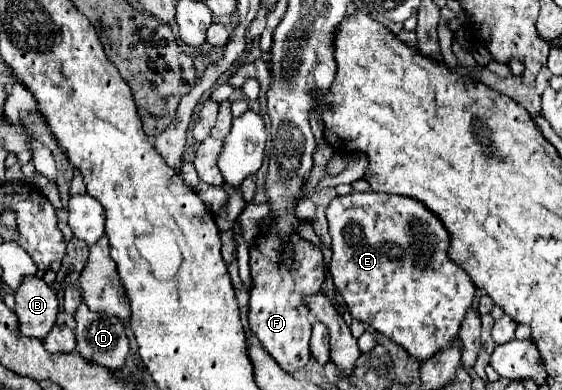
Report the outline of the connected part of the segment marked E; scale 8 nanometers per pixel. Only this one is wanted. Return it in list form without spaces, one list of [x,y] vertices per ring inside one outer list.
[[[352,192],[348,196],[336,196],[326,210],[326,218],[328,218],[328,226],[330,226],[332,252],[334,252],[332,262],[330,262],[330,272],[332,272],[332,278],[334,278],[334,286],[344,296],[344,302],[350,308],[352,316],[358,318],[358,320],[364,320],[366,324],[376,328],[380,334],[384,334],[386,338],[390,338],[392,342],[402,346],[412,360],[426,362],[428,358],[432,358],[440,350],[446,350],[458,338],[462,320],[464,320],[466,312],[472,308],[472,302],[474,302],[474,296],[476,296],[476,286],[470,280],[470,276],[448,256],[450,234],[444,228],[442,220],[434,212],[428,212],[428,208],[422,202],[408,198],[408,196],[396,196],[396,194],[386,194],[386,192]]]

